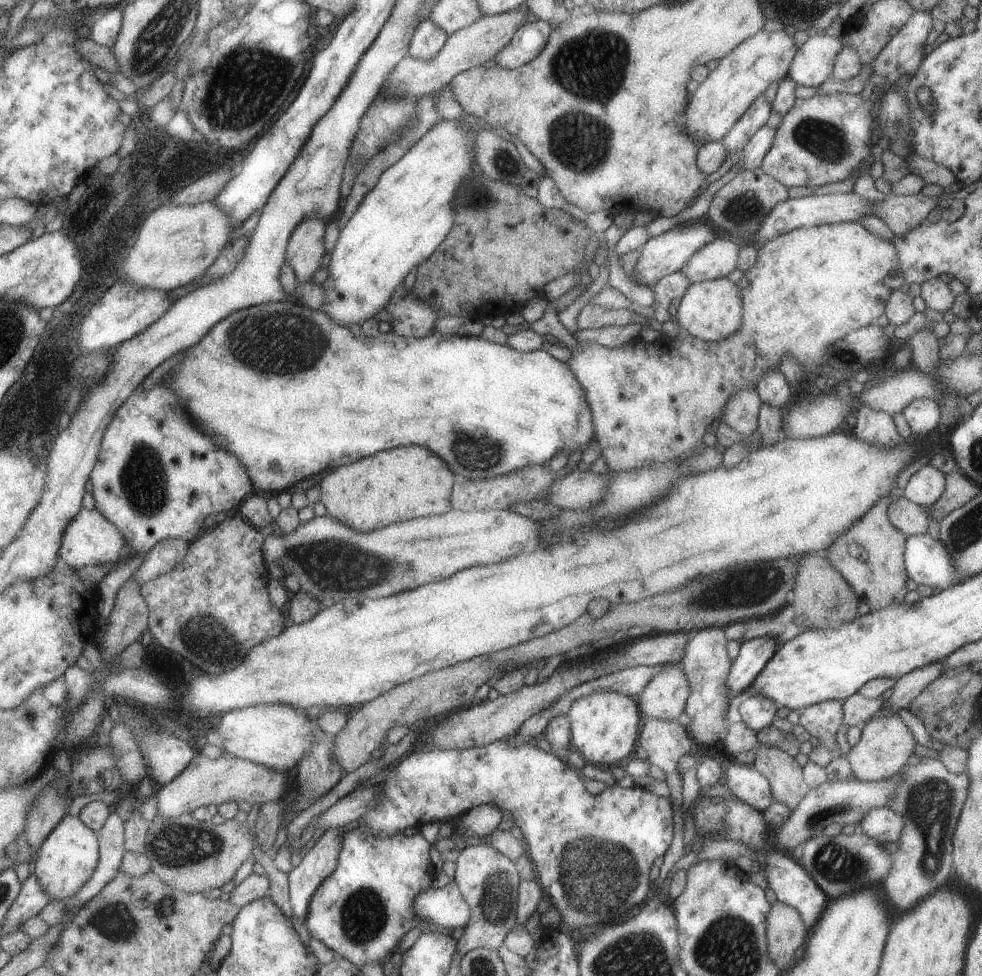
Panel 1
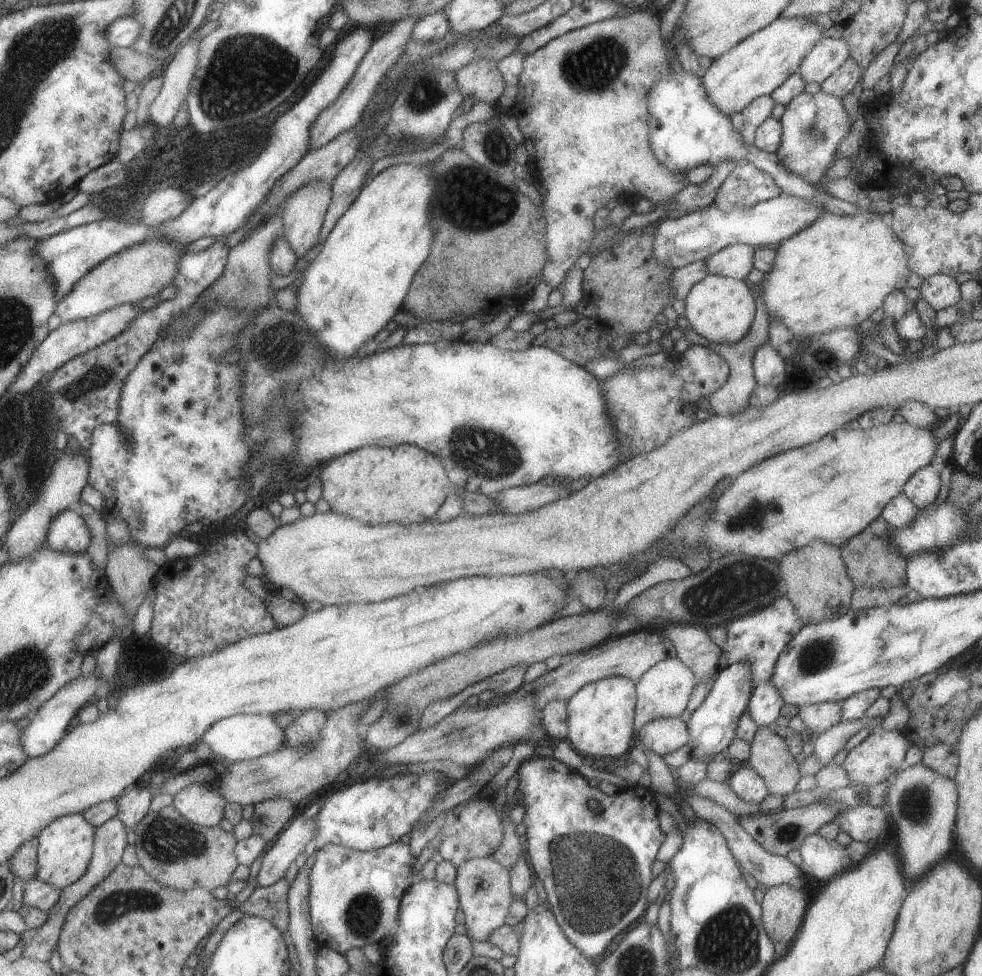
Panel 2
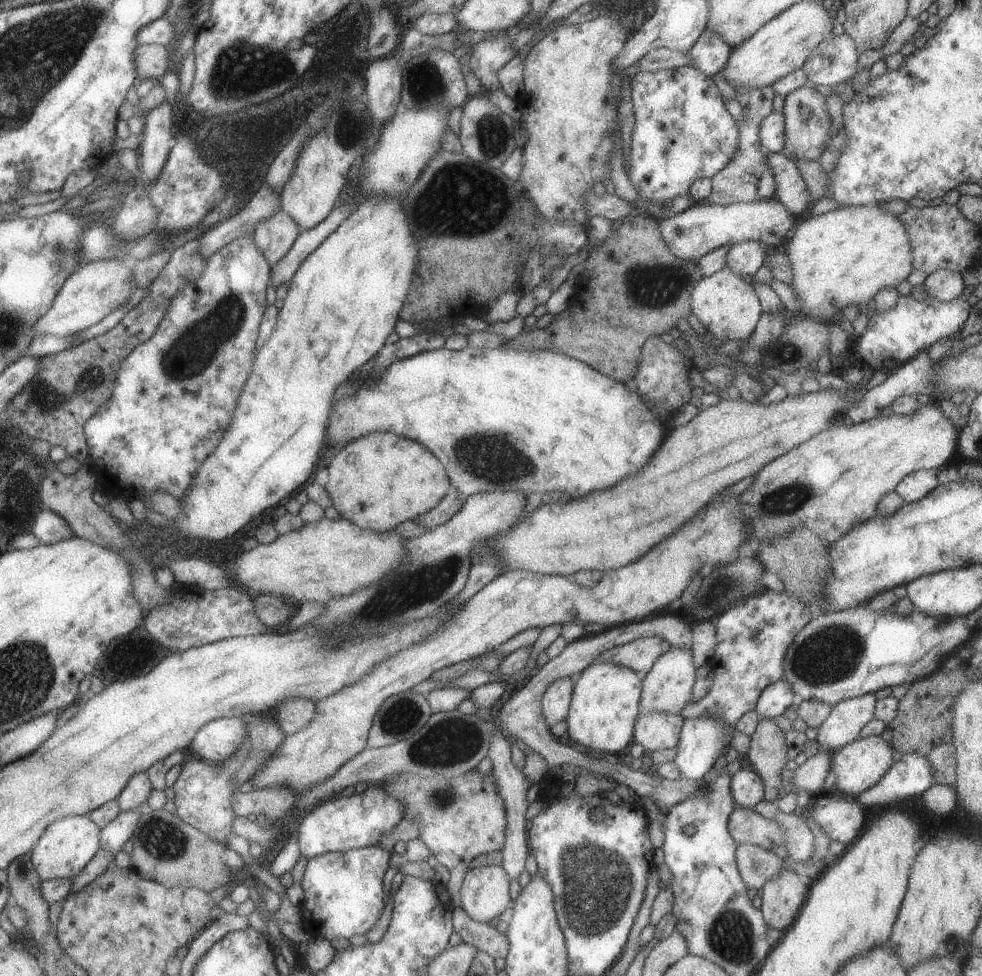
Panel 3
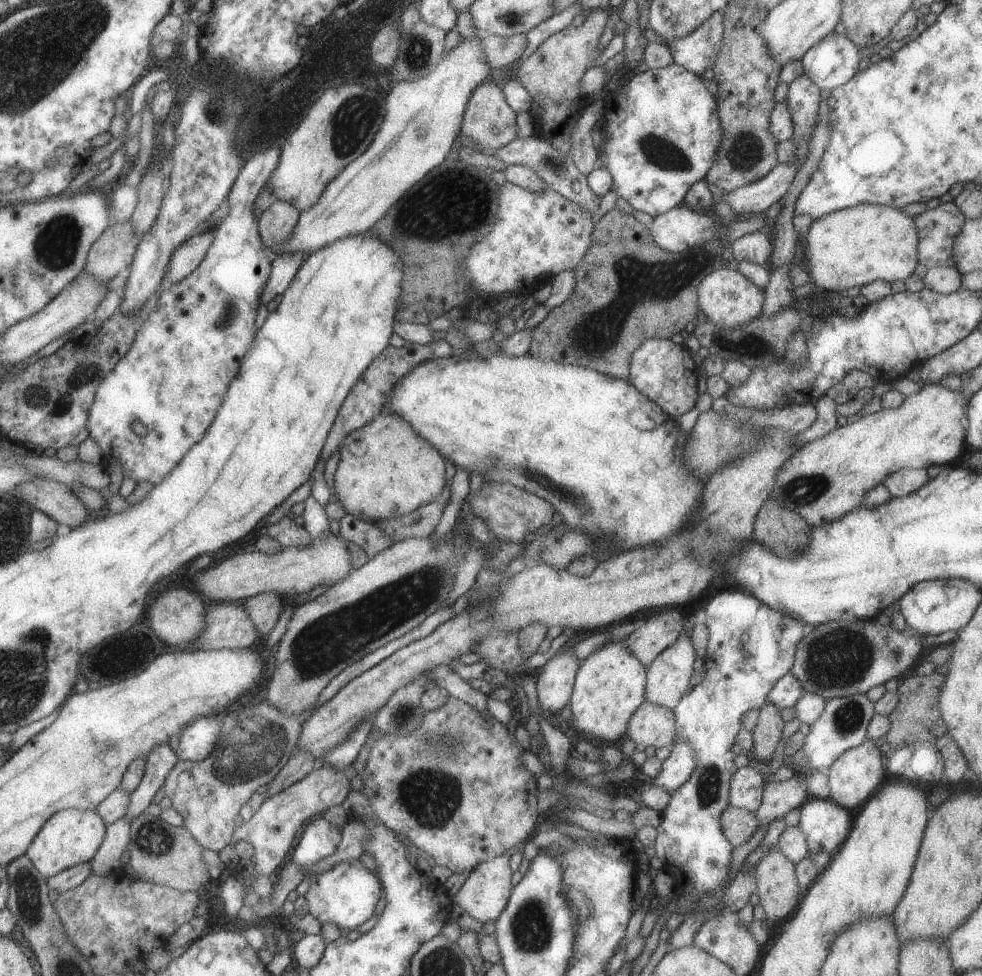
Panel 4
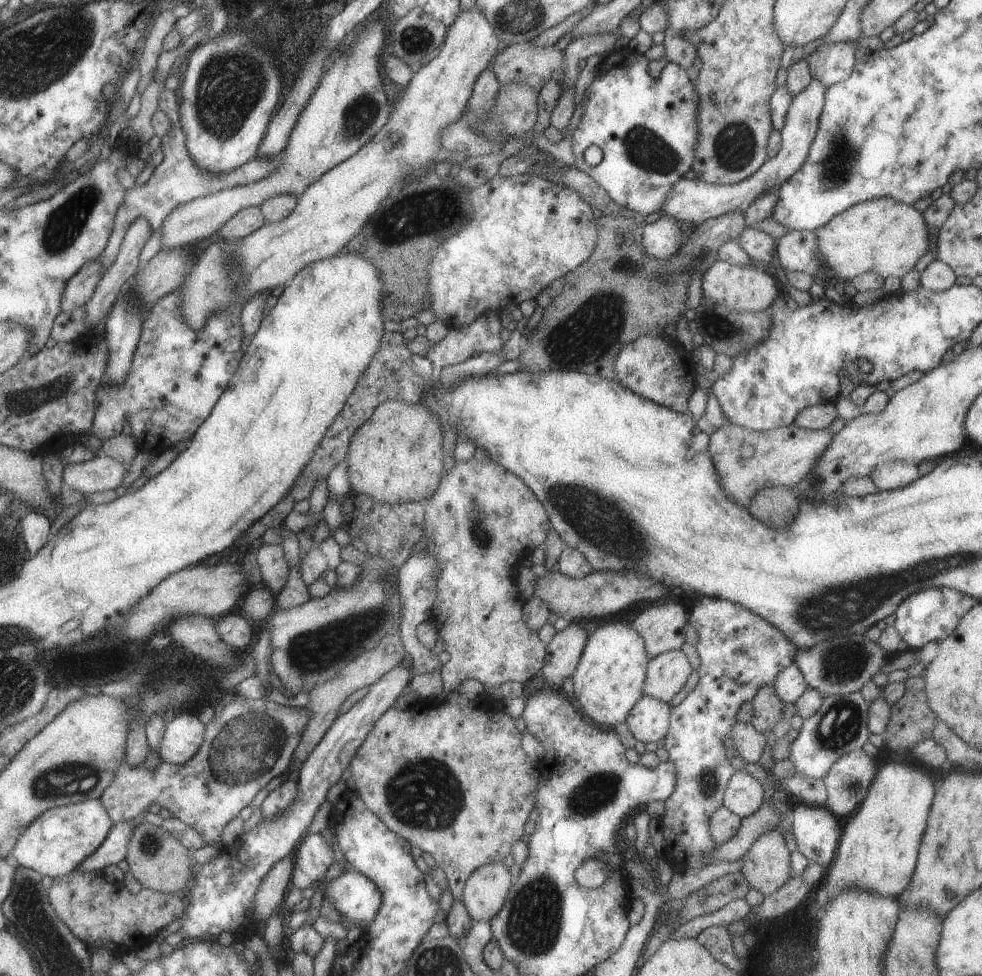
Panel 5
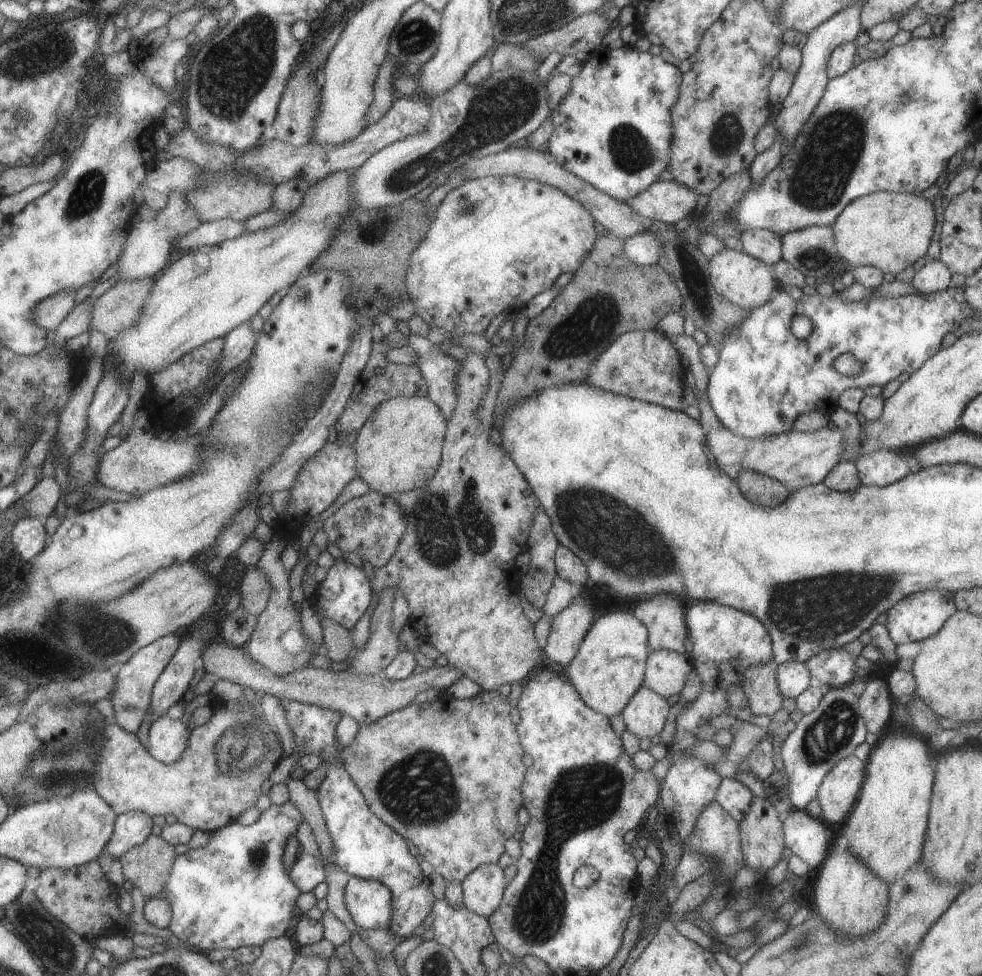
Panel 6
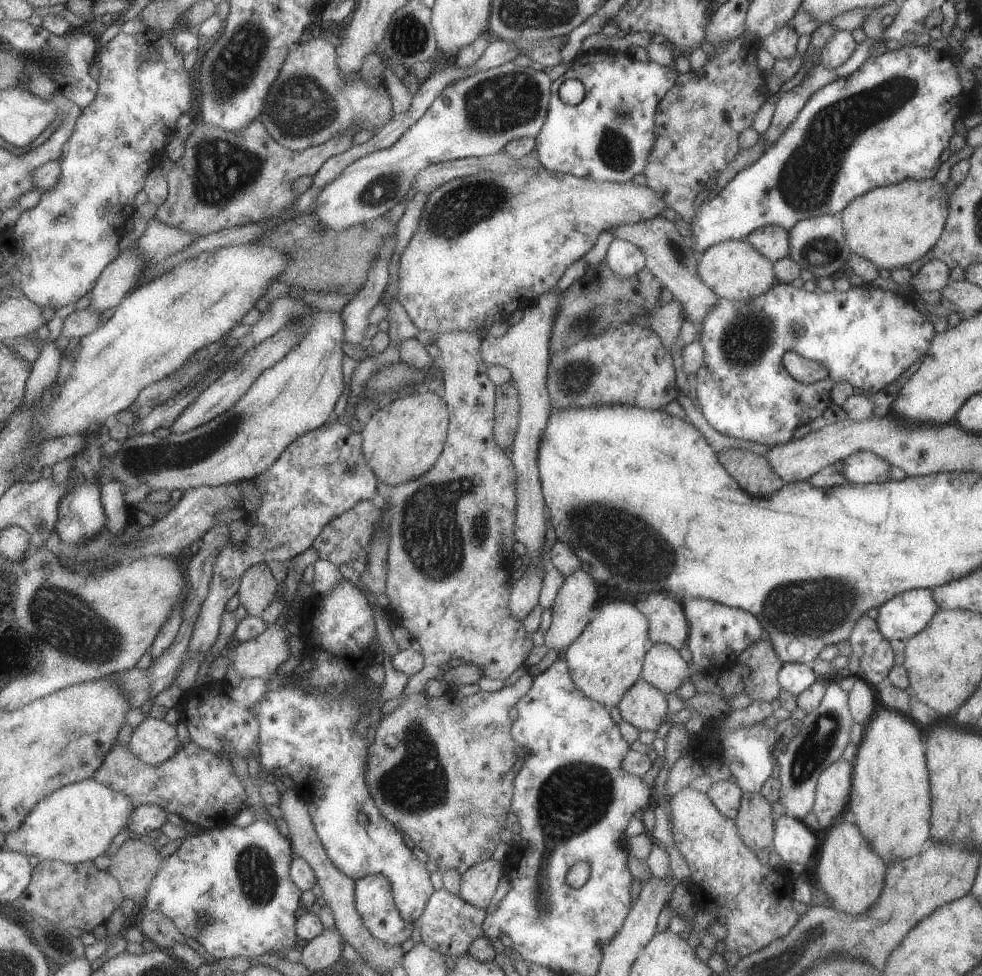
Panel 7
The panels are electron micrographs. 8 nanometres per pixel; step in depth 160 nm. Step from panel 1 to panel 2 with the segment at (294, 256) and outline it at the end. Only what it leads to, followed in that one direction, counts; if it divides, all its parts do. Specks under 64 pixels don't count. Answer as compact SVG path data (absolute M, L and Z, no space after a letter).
M310 180L283 202L283 235L297 259L317 244L331 195L332 187L328 184Z

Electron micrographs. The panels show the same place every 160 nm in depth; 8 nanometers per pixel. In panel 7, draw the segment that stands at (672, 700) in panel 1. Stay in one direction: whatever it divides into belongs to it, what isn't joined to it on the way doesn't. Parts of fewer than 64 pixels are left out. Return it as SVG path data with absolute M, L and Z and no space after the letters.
M655 643L645 653L639 679L667 694L688 680L687 665L678 650L665 643Z

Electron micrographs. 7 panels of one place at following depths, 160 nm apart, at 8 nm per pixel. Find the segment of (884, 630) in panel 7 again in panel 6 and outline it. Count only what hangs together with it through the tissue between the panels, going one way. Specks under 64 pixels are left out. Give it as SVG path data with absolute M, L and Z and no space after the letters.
M929 589L904 596L887 612L886 629L890 639L896 644L915 642L935 634L941 625L957 611L953 602L953 593L943 589Z

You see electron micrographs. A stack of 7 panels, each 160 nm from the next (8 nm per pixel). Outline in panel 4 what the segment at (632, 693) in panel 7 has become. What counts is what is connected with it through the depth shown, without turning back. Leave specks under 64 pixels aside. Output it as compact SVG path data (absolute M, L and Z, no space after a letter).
M644 700L629 718L625 737L645 747L670 748L674 742L674 734L673 711Z

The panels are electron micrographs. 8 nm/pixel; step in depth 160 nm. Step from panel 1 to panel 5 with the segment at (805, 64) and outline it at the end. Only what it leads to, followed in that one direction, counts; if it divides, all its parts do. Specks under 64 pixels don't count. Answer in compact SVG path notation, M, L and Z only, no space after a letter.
M846 42L821 44L816 53L806 55L810 76L826 88L845 80L857 60L853 46Z

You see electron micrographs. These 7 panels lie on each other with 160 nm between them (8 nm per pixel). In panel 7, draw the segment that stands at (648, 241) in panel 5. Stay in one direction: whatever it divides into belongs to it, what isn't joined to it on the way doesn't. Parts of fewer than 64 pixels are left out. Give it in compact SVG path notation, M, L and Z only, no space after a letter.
M613 238L606 250L604 260L613 274L628 278L645 268L645 257L632 242Z

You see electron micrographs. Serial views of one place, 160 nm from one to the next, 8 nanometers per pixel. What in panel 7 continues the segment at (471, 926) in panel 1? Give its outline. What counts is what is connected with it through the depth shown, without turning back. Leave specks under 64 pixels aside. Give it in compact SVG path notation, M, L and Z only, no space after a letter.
M487 859L460 874L459 898L471 904L471 906L483 909L491 904L495 886L503 874L501 863Z

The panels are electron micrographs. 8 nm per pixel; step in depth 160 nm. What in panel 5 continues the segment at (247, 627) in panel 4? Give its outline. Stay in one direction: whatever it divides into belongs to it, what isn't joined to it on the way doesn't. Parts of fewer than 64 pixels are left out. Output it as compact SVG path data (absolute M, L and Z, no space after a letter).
M230 611L215 618L215 632L217 632L219 640L235 652L244 654L248 651L249 640L251 640L253 632L251 632L249 622L243 616Z

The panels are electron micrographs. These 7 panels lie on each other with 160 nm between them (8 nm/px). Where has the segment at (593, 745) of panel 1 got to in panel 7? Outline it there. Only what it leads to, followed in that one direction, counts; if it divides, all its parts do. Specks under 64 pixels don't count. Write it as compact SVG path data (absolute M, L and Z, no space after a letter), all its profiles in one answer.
M607 602L599 606L599 612L583 629L583 632L565 649L563 656L573 684L589 699L610 709L617 706L621 697L639 679L647 649L652 645L648 637L647 619L635 608L633 602Z

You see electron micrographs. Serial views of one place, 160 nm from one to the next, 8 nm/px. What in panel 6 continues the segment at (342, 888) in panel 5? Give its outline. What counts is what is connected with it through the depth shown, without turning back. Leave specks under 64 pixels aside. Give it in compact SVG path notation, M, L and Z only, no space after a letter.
M349 877L343 902L354 924L361 929L388 928L392 895L378 880Z

